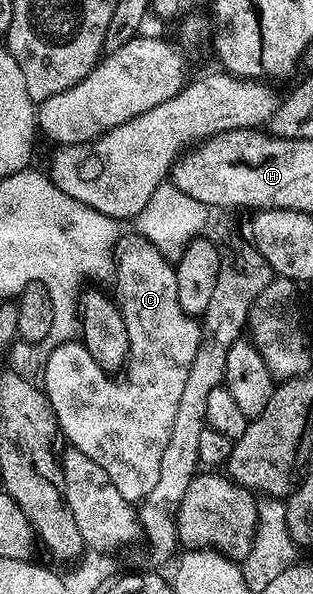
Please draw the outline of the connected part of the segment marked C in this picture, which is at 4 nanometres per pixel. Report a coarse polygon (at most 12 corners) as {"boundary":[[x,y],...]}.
{"boundary":[[148,240],[114,261],[119,381],[73,339],[47,350],[59,432],[140,503],[201,322]]}

